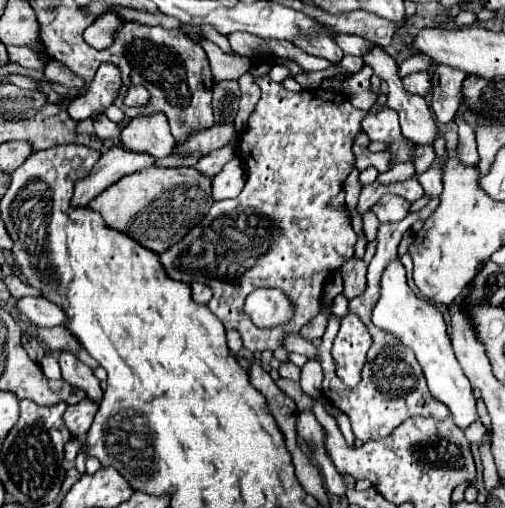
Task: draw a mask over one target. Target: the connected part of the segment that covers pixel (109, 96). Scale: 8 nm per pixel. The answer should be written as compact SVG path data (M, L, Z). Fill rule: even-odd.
M112 62L100 64L88 90L82 96L70 100L68 114L74 120L84 120L84 118L102 114L108 106L114 104L116 96L120 94L120 78L122 74L118 66L114 66Z

